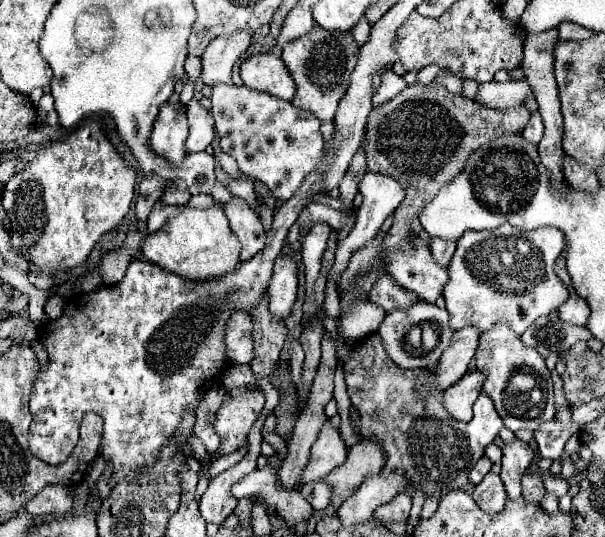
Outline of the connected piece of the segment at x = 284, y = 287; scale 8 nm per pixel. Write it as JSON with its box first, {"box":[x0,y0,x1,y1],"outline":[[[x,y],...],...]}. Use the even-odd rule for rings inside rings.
{"box":[268,254,298,318],"outline":[[[280,254],[274,262],[274,274],[268,286],[272,316],[286,318],[296,302],[296,292],[298,292],[296,262],[290,256]]]}

